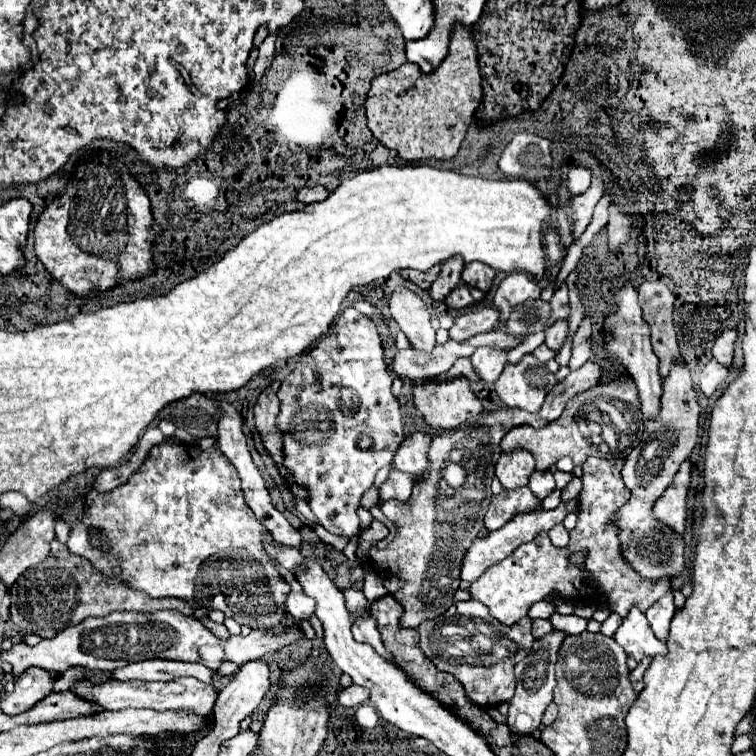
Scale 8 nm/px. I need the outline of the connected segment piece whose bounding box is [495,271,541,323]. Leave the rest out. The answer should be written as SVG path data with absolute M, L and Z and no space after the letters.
M509 273L495 291L495 307L499 309L499 323L507 323L515 307L523 305L529 299L539 299L541 289L527 273Z

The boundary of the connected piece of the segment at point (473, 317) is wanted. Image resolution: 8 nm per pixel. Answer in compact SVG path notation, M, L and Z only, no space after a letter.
M477 305L469 313L463 315L463 319L457 319L453 329L451 329L451 339L453 341L465 341L477 333L489 333L497 325L497 309L495 307L485 307Z

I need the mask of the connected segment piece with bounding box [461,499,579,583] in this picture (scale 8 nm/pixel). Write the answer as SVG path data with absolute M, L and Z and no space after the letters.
M579 499L561 501L559 507L553 509L553 511L539 509L539 511L531 511L531 513L519 513L519 515L515 515L509 523L505 523L501 529L489 533L489 537L485 537L485 539L475 539L473 545L471 545L471 549L467 551L467 555L465 555L465 559L463 559L461 579L463 579L463 581L469 581L469 583L477 581L477 579L485 573L485 569L489 569L491 565L503 561L503 559L505 559L509 553L513 553L519 545L529 543L529 541L533 541L537 535L547 533L549 529L553 529L557 523L563 523L565 515L577 513L577 511L579 511L579 503L577 503L577 501L579 501Z

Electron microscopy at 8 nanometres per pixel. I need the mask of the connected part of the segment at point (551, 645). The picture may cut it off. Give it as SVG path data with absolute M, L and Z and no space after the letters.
M555 629L549 635L535 639L529 655L523 661L519 661L515 667L517 691L515 691L515 697L509 701L509 717L507 717L507 727L511 729L515 739L519 739L523 735L531 735L541 725L541 717L543 717L547 705L553 701L553 689L557 685L555 663L557 663L557 653L559 653L565 637L567 637L565 631Z

